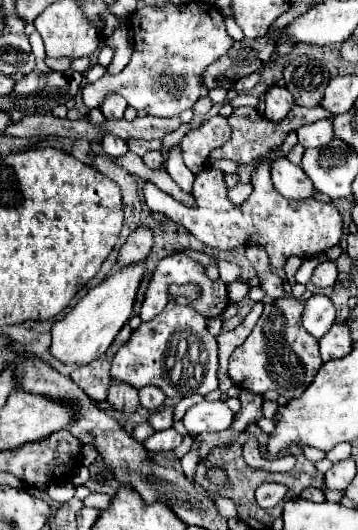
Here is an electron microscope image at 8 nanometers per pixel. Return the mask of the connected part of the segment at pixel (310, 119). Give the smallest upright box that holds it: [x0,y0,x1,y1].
[207,104,333,164]

